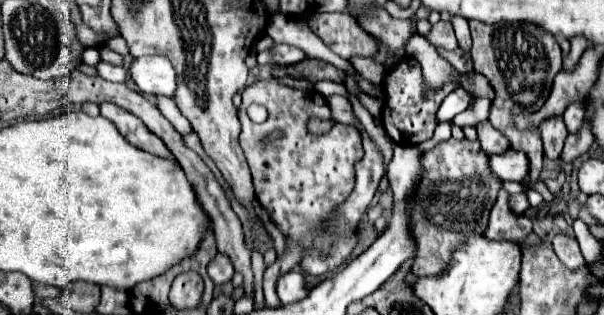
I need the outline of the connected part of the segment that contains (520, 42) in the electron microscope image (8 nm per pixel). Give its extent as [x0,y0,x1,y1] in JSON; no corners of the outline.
[470,22,562,192]

